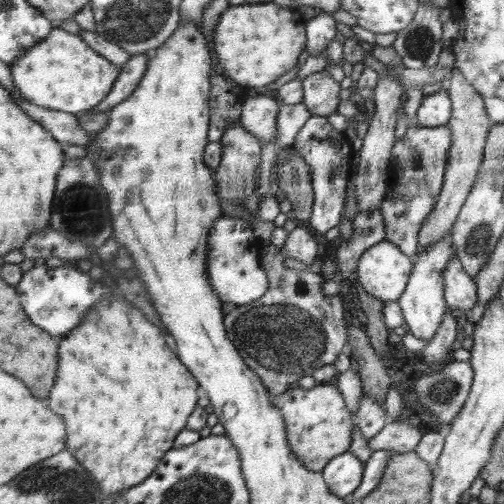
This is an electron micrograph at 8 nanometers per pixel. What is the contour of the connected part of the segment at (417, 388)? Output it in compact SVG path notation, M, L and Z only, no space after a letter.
M452 360L448 364L428 372L428 374L422 374L419 379L415 379L414 382L414 392L416 393L416 398L420 401L421 406L426 407L430 413L435 414L439 421L444 424L452 423L454 417L458 416L461 412L462 406L466 403L468 399L471 386L473 381L473 369L470 362L457 362Z

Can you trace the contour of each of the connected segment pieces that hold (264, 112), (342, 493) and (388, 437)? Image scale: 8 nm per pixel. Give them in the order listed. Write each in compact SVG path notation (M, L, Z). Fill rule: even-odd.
M260 94L244 100L241 114L241 126L254 134L264 144L277 142L277 114L280 112L278 102L270 96Z
M350 451L334 457L321 474L328 483L330 492L344 498L360 488L361 481L364 480L365 466Z
M388 421L386 426L367 440L368 448L371 451L392 449L393 452L413 456L413 450L418 445L422 432L410 424L400 424Z

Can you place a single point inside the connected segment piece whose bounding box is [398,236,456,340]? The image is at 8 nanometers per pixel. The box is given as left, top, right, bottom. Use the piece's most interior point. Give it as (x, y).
(423, 304)

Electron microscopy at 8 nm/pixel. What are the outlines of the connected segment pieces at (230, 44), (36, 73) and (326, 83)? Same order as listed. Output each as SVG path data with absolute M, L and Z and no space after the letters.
M272 2L229 6L220 15L220 22L214 30L214 52L218 67L224 68L224 74L243 86L256 90L266 88L266 84L274 82L296 66L300 52L307 45L304 21L304 18L294 18L292 6L282 7Z
M57 25L46 40L38 41L25 56L18 57L12 66L12 73L22 97L31 103L76 115L93 109L105 100L115 86L121 68L98 54L80 36Z
M328 69L312 73L302 79L303 103L310 114L328 117L337 112L341 86Z

